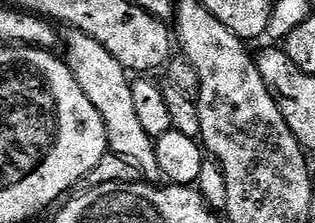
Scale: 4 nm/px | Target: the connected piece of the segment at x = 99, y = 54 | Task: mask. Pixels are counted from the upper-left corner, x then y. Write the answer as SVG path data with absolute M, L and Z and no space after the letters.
M69 28L63 34L62 49L65 49L63 52L66 54L66 60L74 79L78 79L78 87L82 87L82 91L86 91L86 99L90 99L90 103L94 103L98 115L102 115L102 123L106 127L108 136L109 150L122 155L122 159L130 159L130 163L134 163L134 167L138 167L141 178L145 182L159 182L161 176L156 142L153 137L146 135L146 131L138 119L128 70L122 67L122 63L118 63L118 59L114 59L114 55L110 55L110 51L106 51L106 47L102 47L102 43L98 43L96 39L90 39L90 35L77 29Z

